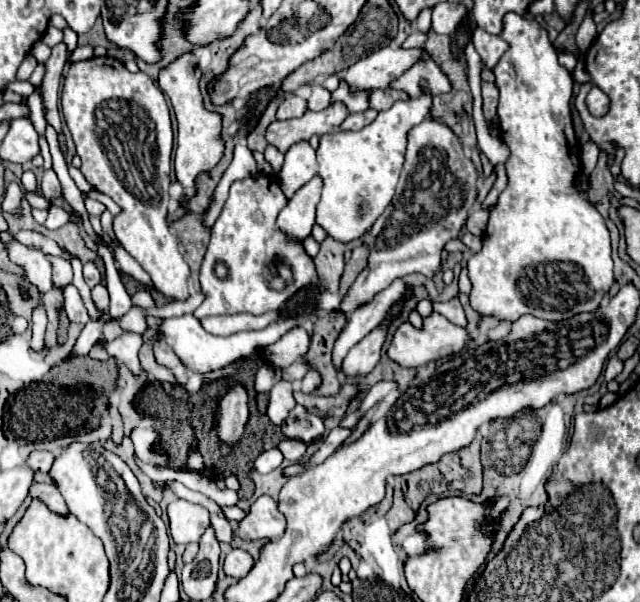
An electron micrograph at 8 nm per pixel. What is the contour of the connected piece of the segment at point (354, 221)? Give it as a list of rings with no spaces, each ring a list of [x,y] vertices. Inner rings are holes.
[[[421,81],[421,95],[409,101],[397,101],[391,109],[381,111],[377,119],[363,127],[361,131],[339,131],[339,133],[325,133],[317,147],[317,163],[319,163],[319,175],[323,179],[323,193],[321,201],[317,205],[317,223],[337,241],[353,241],[367,233],[375,219],[385,211],[385,207],[391,203],[395,185],[405,161],[405,143],[407,143],[407,131],[421,123],[431,113],[431,101],[433,95],[429,93],[429,87],[425,81]]]

